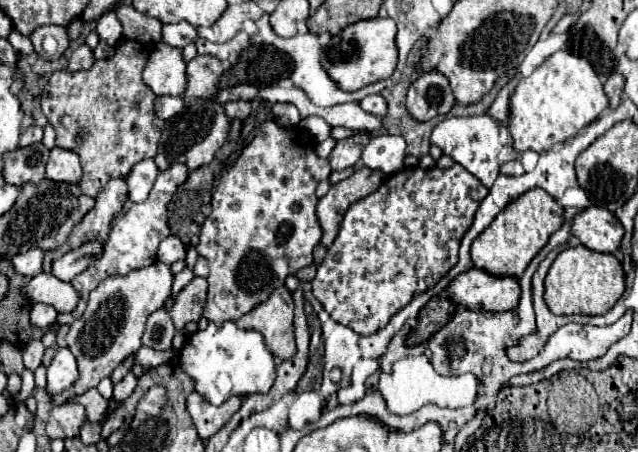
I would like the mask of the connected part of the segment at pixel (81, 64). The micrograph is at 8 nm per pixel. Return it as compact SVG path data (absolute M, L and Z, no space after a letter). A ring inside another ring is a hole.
M81 44L73 50L71 58L69 58L69 70L71 72L79 72L79 70L89 70L93 66L95 58L93 58L93 50L87 44Z

